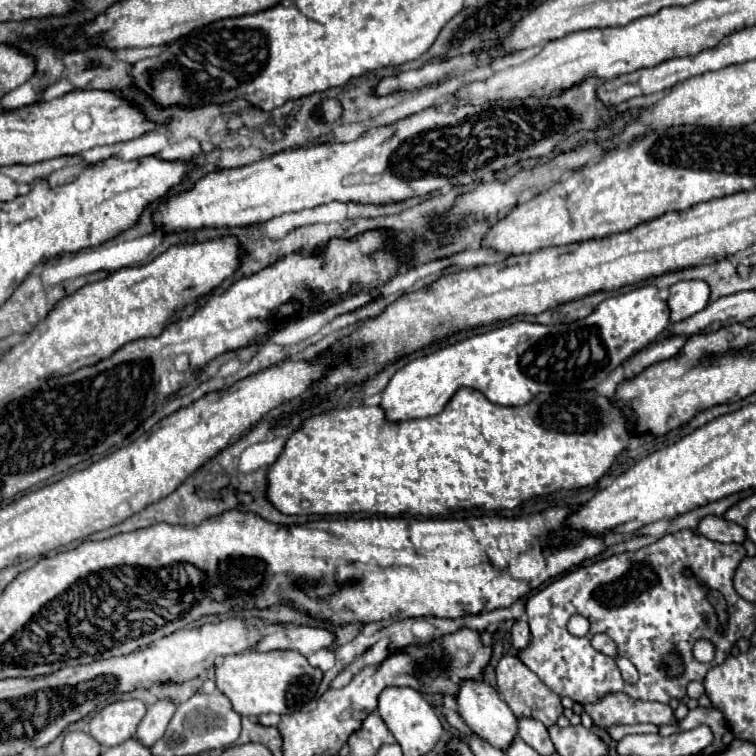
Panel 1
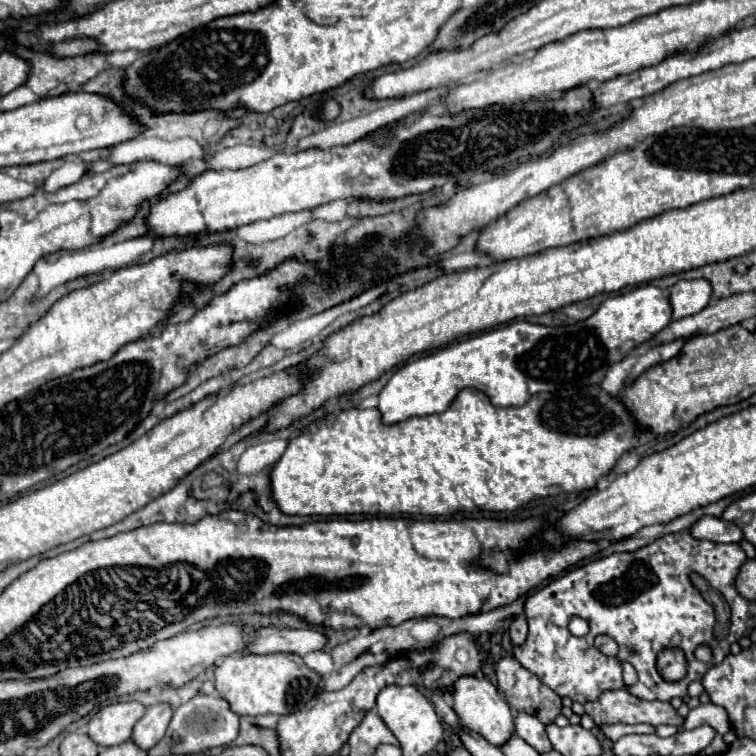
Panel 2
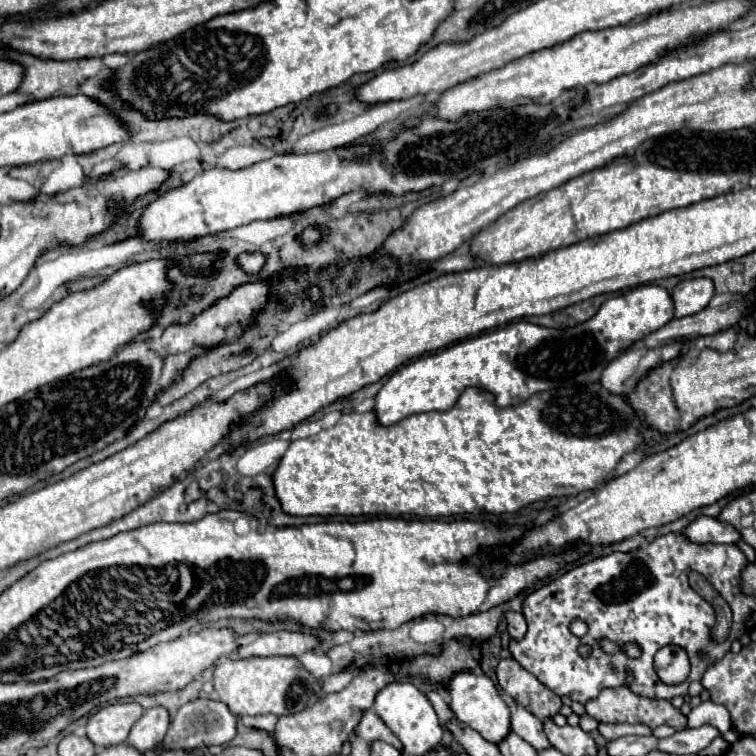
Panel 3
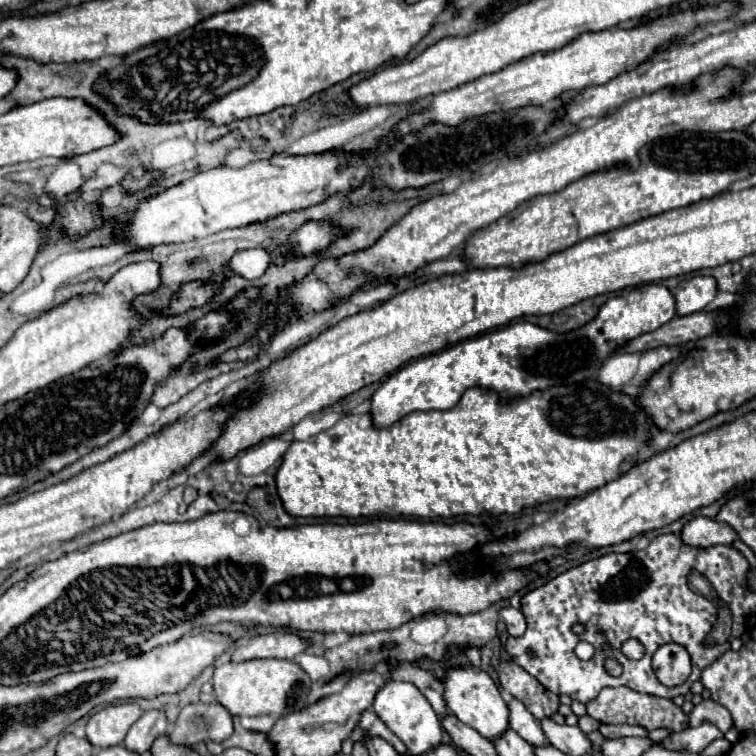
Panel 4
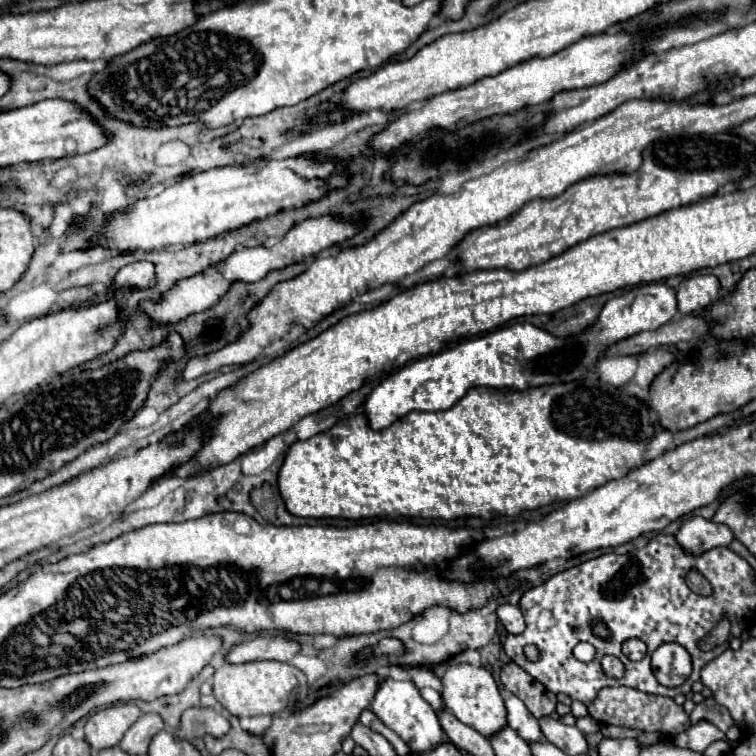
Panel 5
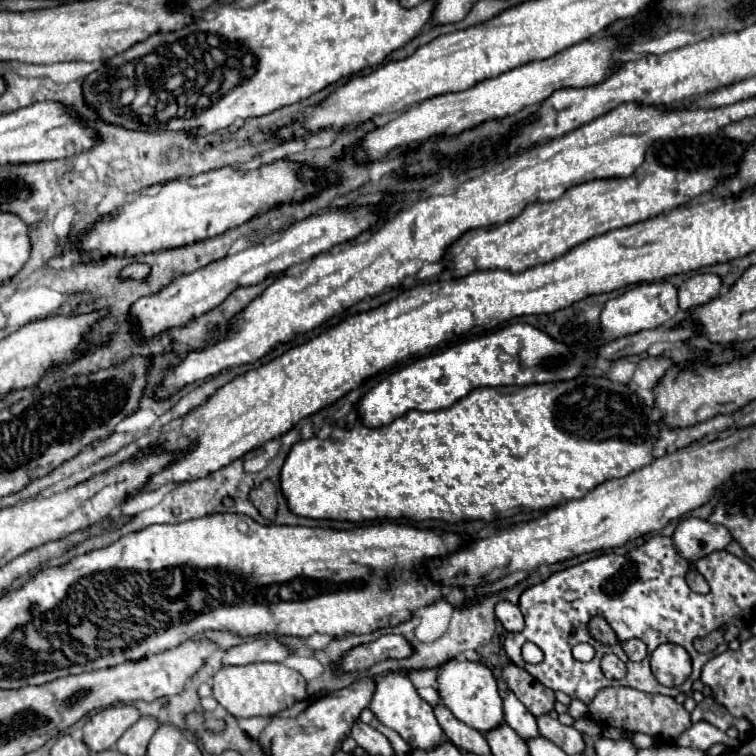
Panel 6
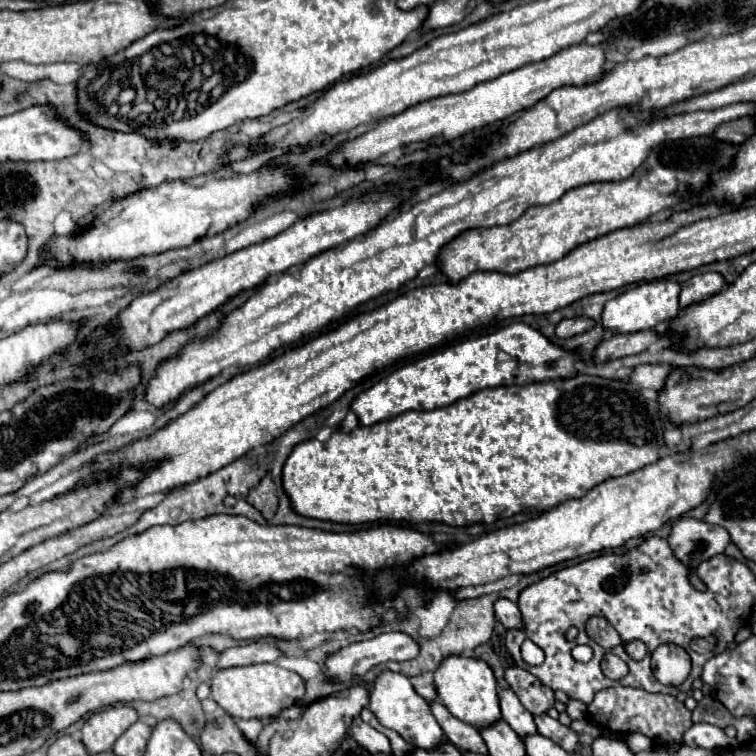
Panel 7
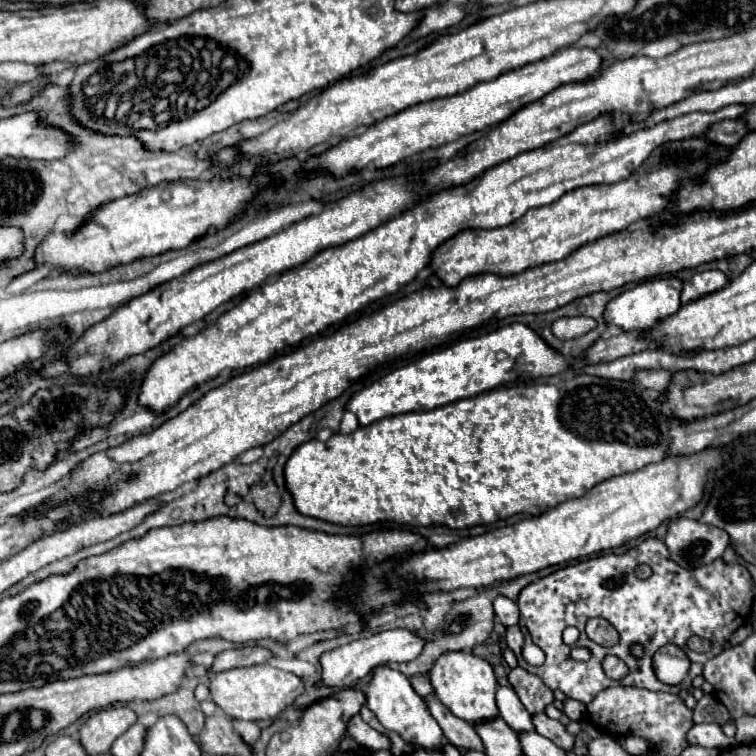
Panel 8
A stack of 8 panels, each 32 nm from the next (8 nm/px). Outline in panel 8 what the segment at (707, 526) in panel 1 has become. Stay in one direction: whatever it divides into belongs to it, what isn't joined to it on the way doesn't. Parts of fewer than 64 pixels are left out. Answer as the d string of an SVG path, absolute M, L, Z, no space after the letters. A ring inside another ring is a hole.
M676 518L668 522L664 544L670 552L670 560L680 568L700 568L720 558L730 538L716 526L700 524L698 520Z

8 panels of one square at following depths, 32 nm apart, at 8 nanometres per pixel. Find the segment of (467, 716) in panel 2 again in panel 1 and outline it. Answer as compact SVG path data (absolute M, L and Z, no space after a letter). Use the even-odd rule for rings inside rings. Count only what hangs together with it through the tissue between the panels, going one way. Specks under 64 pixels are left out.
M462 680L460 692L456 694L456 704L458 704L458 714L468 724L468 728L474 734L478 734L482 740L490 742L494 748L506 750L510 746L510 742L514 740L514 736L518 734L516 716L512 714L508 704L504 704L500 694L490 684L482 682L482 680Z

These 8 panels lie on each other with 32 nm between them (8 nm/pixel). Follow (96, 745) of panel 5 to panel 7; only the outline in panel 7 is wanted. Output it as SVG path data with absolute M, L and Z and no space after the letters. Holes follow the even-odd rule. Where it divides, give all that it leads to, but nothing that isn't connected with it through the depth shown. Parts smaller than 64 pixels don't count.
M128 704L108 706L92 714L82 726L82 744L90 754L108 752L112 744L138 720L138 712Z

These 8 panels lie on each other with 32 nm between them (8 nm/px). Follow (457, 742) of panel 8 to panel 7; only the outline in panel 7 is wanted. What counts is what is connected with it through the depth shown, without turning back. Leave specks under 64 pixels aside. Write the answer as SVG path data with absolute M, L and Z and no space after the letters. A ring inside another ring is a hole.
M438 700L430 702L430 708L432 708L434 718L442 726L444 734L448 736L448 740L456 748L460 748L462 752L478 752L478 754L486 754L488 752L486 744L484 744L484 740L480 736L480 732L474 726L470 726L470 724L458 720L456 716L452 716L448 712L448 708L444 704L440 704Z

